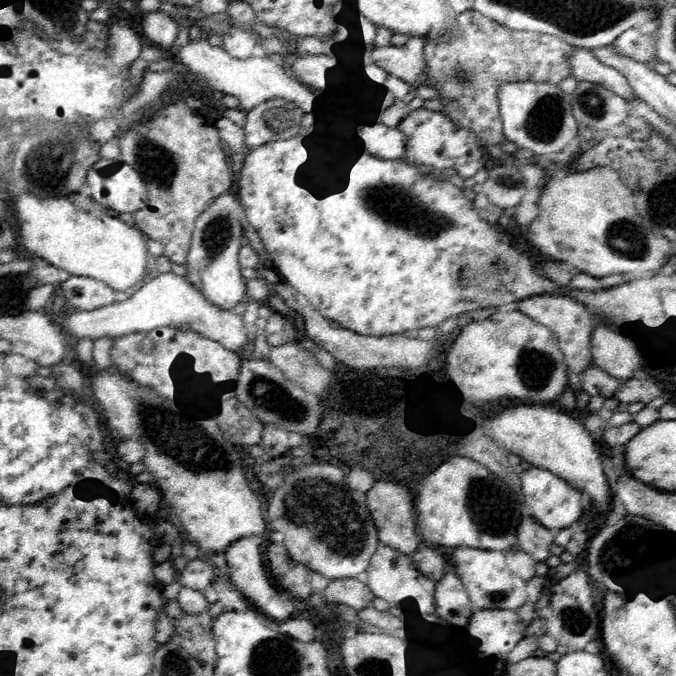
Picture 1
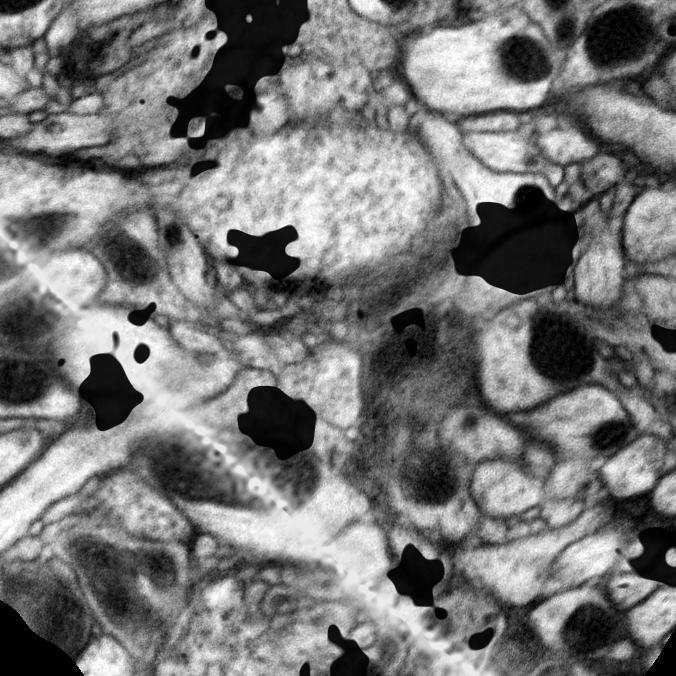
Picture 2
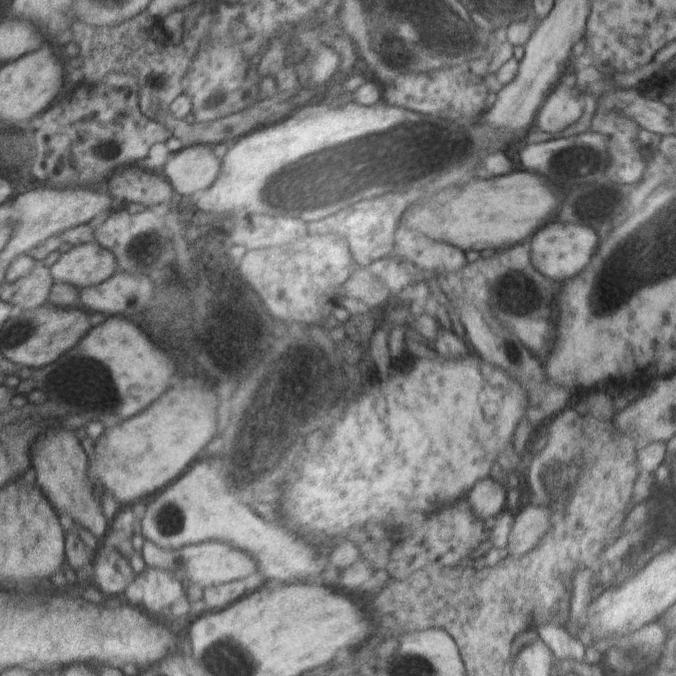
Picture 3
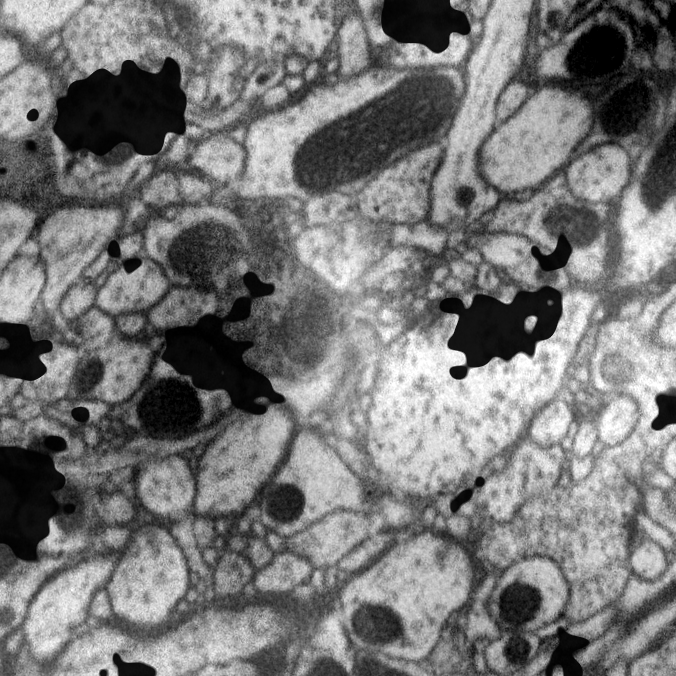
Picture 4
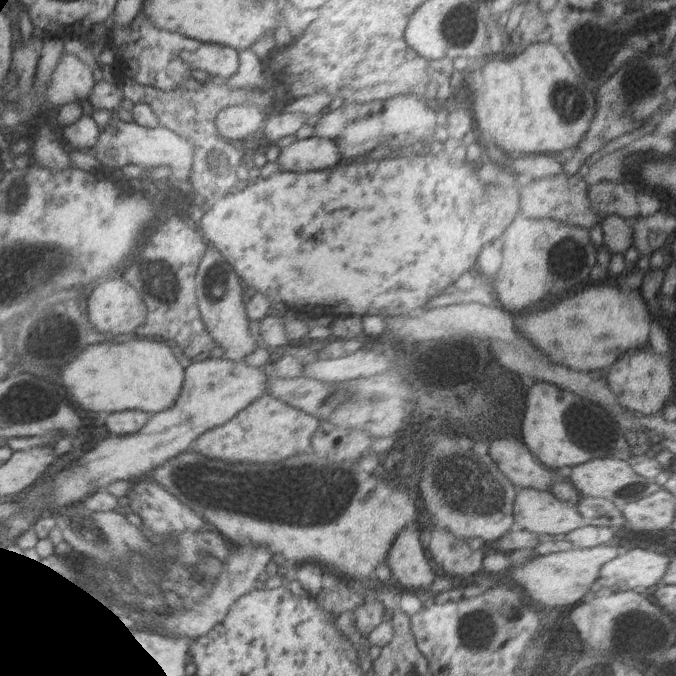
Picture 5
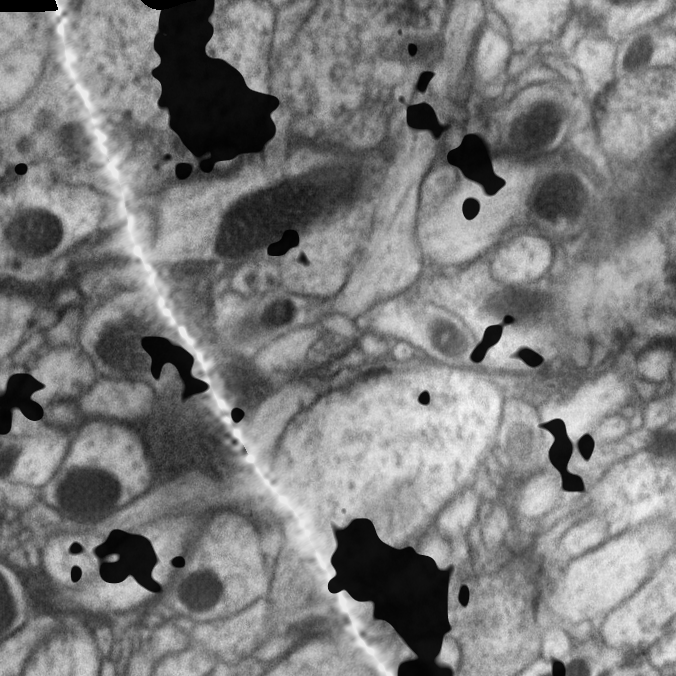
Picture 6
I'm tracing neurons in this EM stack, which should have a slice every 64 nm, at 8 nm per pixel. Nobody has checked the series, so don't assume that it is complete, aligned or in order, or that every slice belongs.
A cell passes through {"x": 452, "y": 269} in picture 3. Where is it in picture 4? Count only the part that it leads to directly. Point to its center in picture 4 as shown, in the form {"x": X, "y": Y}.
{"x": 459, "y": 197}

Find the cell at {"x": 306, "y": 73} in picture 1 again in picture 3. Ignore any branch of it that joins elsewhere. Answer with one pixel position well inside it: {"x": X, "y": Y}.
{"x": 529, "y": 526}

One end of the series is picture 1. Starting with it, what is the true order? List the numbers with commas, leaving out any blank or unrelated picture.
1, 6, 5, 4, 2, 3

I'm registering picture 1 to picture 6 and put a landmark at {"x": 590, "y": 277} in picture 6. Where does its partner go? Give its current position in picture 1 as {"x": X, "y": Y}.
{"x": 104, "y": 118}

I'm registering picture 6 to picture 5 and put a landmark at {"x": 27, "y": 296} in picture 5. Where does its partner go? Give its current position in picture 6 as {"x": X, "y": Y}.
{"x": 603, "y": 206}

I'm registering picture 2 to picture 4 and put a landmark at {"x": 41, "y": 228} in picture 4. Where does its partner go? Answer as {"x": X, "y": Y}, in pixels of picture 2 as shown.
{"x": 538, "y": 596}

